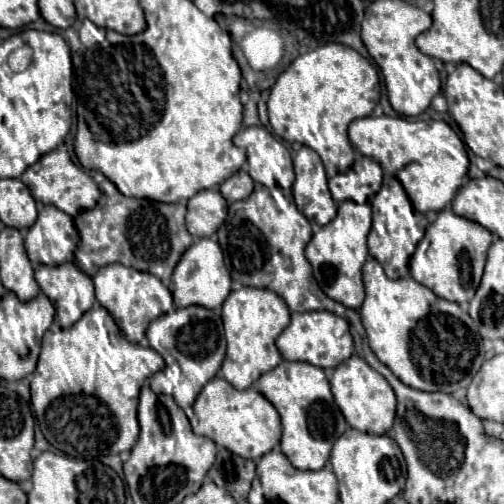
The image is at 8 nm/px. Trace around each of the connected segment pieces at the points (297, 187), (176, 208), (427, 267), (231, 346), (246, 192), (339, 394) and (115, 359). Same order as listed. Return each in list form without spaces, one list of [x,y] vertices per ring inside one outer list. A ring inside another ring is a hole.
[[[301,147],[293,157],[293,168],[295,181],[292,193],[299,211],[313,225],[327,225],[337,215],[337,203],[329,193],[325,169],[319,155],[309,147]]]
[[[99,179],[101,199],[95,209],[87,209],[75,217],[75,227],[81,235],[75,263],[83,273],[93,277],[101,267],[121,263],[159,277],[165,285],[179,263],[185,249],[193,243],[185,227],[185,203],[157,203],[147,199],[129,199],[107,179]]]
[[[448,206],[439,213],[437,221],[427,227],[425,237],[419,241],[417,251],[411,257],[411,275],[415,281],[429,287],[437,297],[455,303],[467,303],[479,287],[485,255],[491,243],[491,231],[483,229],[475,221],[467,221],[465,217],[455,215]]]
[[[243,287],[239,291],[231,291],[223,303],[223,327],[227,339],[227,355],[223,361],[223,377],[235,385],[235,389],[251,387],[263,373],[271,371],[275,365],[283,361],[279,349],[275,347],[275,339],[289,325],[289,309],[287,303],[273,293],[271,289],[255,289]]]
[[[237,171],[235,175],[231,175],[225,183],[221,183],[221,193],[229,203],[247,199],[255,189],[255,181],[249,177],[247,171]]]
[[[351,355],[347,361],[343,361],[335,369],[333,379],[331,379],[331,391],[333,391],[335,403],[339,405],[341,413],[345,415],[347,423],[353,429],[359,429],[371,435],[383,435],[393,427],[395,409],[397,409],[395,393],[391,385],[387,383],[387,379],[375,369],[371,369],[367,361],[361,359],[359,355]]]
[[[95,298],[95,309],[87,311],[75,323],[75,327],[61,328],[59,332],[48,330],[43,335],[41,355],[31,381],[31,405],[39,429],[53,447],[71,457],[101,457],[109,453],[129,451],[139,437],[137,405],[141,385],[147,375],[153,375],[165,367],[163,357],[150,347],[149,342],[149,347],[141,347],[127,341],[121,329],[115,325],[113,317]]]

